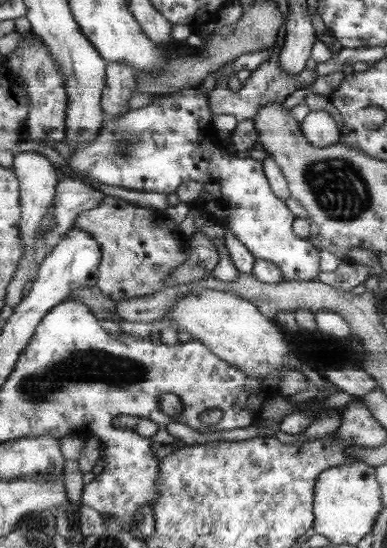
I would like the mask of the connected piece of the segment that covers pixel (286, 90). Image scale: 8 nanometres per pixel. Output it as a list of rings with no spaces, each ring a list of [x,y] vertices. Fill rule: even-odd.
[[[282,26],[282,28],[280,28],[280,34],[278,34],[278,40],[276,40],[273,55],[250,74],[250,77],[245,81],[243,87],[238,92],[232,92],[232,90],[227,87],[227,79],[224,76],[220,78],[220,80],[217,80],[208,95],[211,114],[233,114],[240,120],[255,120],[257,110],[260,110],[262,105],[271,103],[272,101],[282,103],[290,94],[294,94],[296,90],[311,85],[314,80],[316,80],[317,74],[314,70],[304,69],[297,75],[287,73],[283,70],[280,59],[282,49],[284,48],[285,35],[286,26]]]

